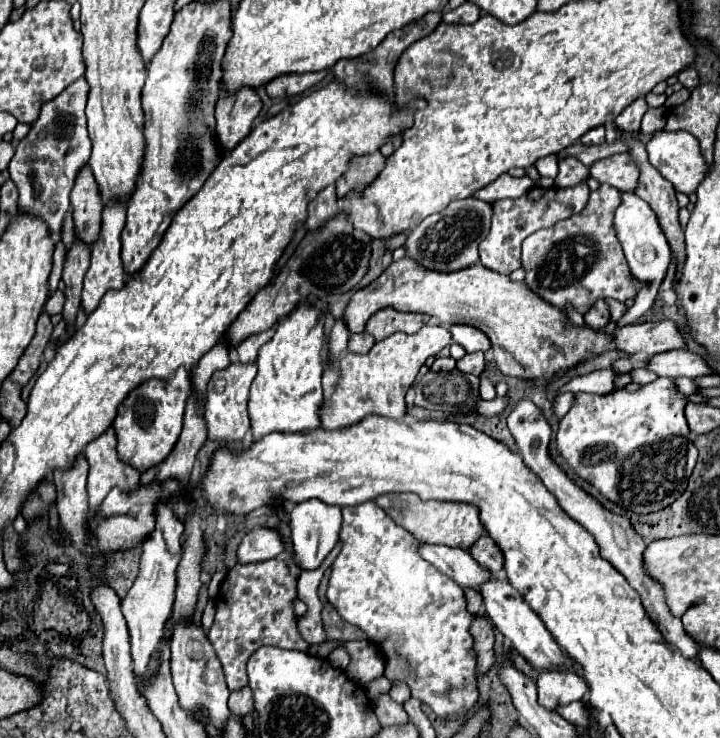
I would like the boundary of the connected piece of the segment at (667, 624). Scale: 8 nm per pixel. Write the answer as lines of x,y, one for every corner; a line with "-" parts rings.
521,400
511,414
507,416
507,426
521,450
521,456
525,460
525,464
541,478
541,482
547,486
547,490
551,494
555,494
555,498
559,500
561,508
575,520
579,522
597,542
601,556
611,562
625,578
627,582
639,592
643,606
649,614
649,618
653,620
653,624
659,628
659,632
663,634
665,642
673,648
677,648
685,658
697,658
699,654
699,646
693,638
689,638
689,634
685,634
683,624
677,616
673,616
665,604
663,598
663,590
659,588
659,584
655,584
645,572
643,572
643,550
645,550
645,542
633,532
629,520
625,516
617,516
609,510
605,510
597,500
593,500
591,496
587,496
581,488
577,488
567,476
565,472
549,458
549,438
551,438
551,426
547,424
547,420
543,418
543,412
531,402
531,400

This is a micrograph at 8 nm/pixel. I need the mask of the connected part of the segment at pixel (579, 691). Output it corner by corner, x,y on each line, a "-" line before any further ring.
539,674
537,678
537,690
539,690
539,704
551,712
555,712
559,706
567,706
575,700
581,700
587,684
577,674

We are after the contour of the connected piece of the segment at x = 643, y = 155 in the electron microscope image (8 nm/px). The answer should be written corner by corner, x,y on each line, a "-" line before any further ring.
617,128
617,132
619,132
621,140
625,140
625,142
629,144
629,154
633,156
633,162
635,162
637,168
639,168
639,182
637,182
635,194
637,194
639,198
643,198
645,202
649,202
649,206
655,210
655,214
657,214
657,218
659,218
659,224
661,224
661,228
663,228
663,232
665,232
665,236
667,236
667,240
669,240
669,246
671,246
673,254
675,254
675,258
677,258
677,268
681,268
683,258
685,258
685,244
683,244
683,228
681,228
681,224
679,224
679,220
677,220
677,210
679,210
679,206
677,206
677,198
675,198
675,188
671,186
669,180
665,180
665,178
659,174
659,170
655,170
655,168
649,164
645,144
639,140
639,132
621,132
619,128

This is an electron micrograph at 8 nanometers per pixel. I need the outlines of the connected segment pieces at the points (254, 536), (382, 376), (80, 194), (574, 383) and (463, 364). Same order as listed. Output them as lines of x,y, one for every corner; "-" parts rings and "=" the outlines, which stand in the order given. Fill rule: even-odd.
257,528
243,536
237,548
237,558
239,562
261,562
281,552
283,552
283,542
279,534
271,528
=
427,324
415,334
395,332
385,340
373,344
373,348
359,356
359,354
345,354
339,360
341,374
335,394
331,396
331,408
321,408
321,428
327,430
341,430
361,422
365,416
377,414
393,420
401,420
407,414
405,394
411,388
419,368
425,364
429,356
439,354
445,346
451,344
451,332
445,326
=
83,166
77,174
75,188
71,192
71,208
75,220
75,234
87,244
95,242
101,230
103,200
89,166
=
607,368
607,370
595,370
585,376
575,376
571,378
571,390
567,390
567,384
559,388
559,394
565,392
589,392
589,394
611,394
615,390
615,378
617,372
=
473,352
473,354
465,354
461,360
457,360
457,368
461,372
469,372
469,374
481,374
485,368
485,356
483,352

